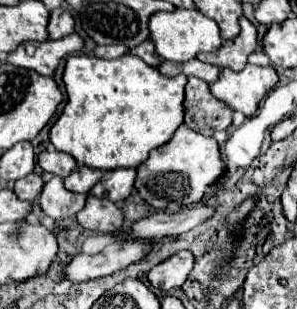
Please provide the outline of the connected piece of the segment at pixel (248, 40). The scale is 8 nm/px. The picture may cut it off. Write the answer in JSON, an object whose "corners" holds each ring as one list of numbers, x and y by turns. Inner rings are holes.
{"corners":[[245,16,239,18,239,24,241,24,241,32,237,38,223,42,217,52,201,52,201,56,197,58,215,64,219,68,241,70,247,64,247,56,257,48,257,30]]}

